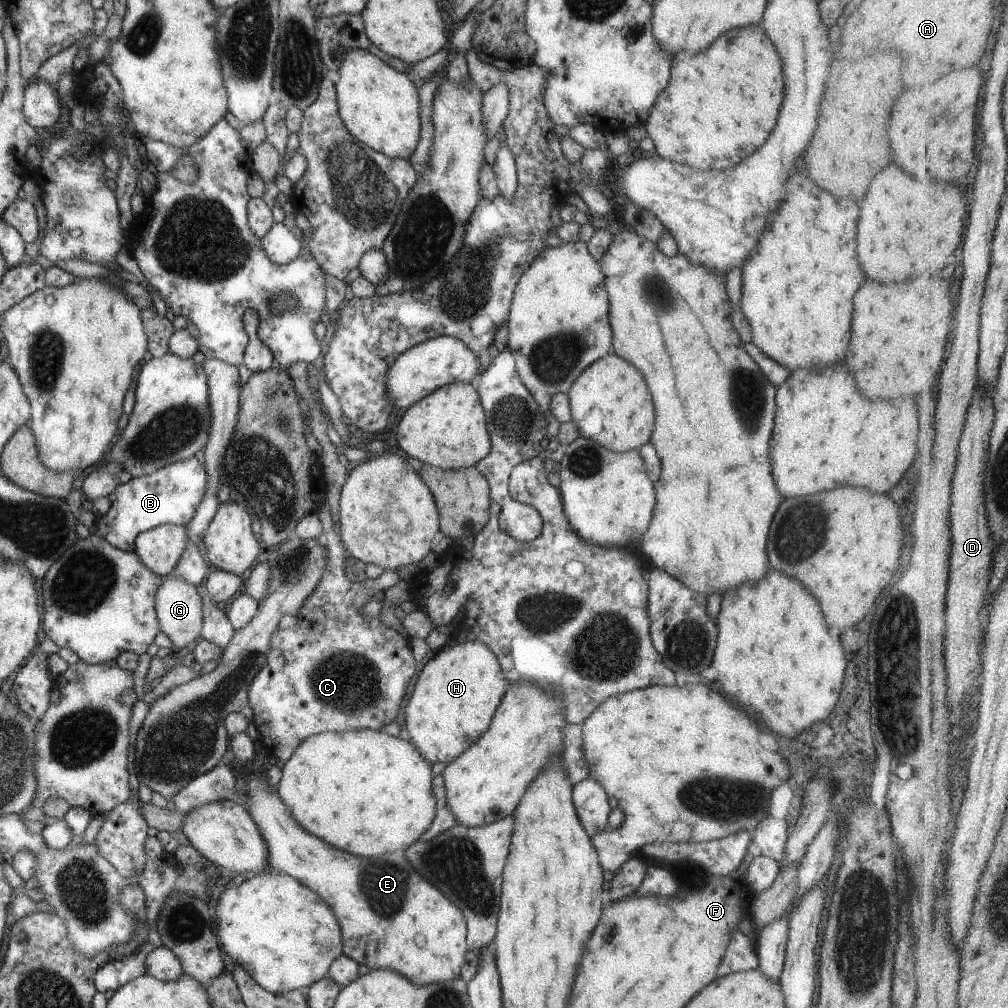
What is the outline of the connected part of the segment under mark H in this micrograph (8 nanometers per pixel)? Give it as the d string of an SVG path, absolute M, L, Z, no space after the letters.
M477 641L457 643L453 646L443 645L421 668L409 702L403 708L405 717L401 726L404 736L412 742L430 766L437 761L450 763L452 758L461 754L487 730L507 685L499 661L487 645Z

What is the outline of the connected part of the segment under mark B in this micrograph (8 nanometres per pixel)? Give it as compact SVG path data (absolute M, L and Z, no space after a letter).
M195 455L162 466L148 475L131 477L106 496L109 510L94 518L96 534L119 550L133 551L134 538L143 531L163 523L185 526L193 516L196 504L203 498L206 480L204 466Z

